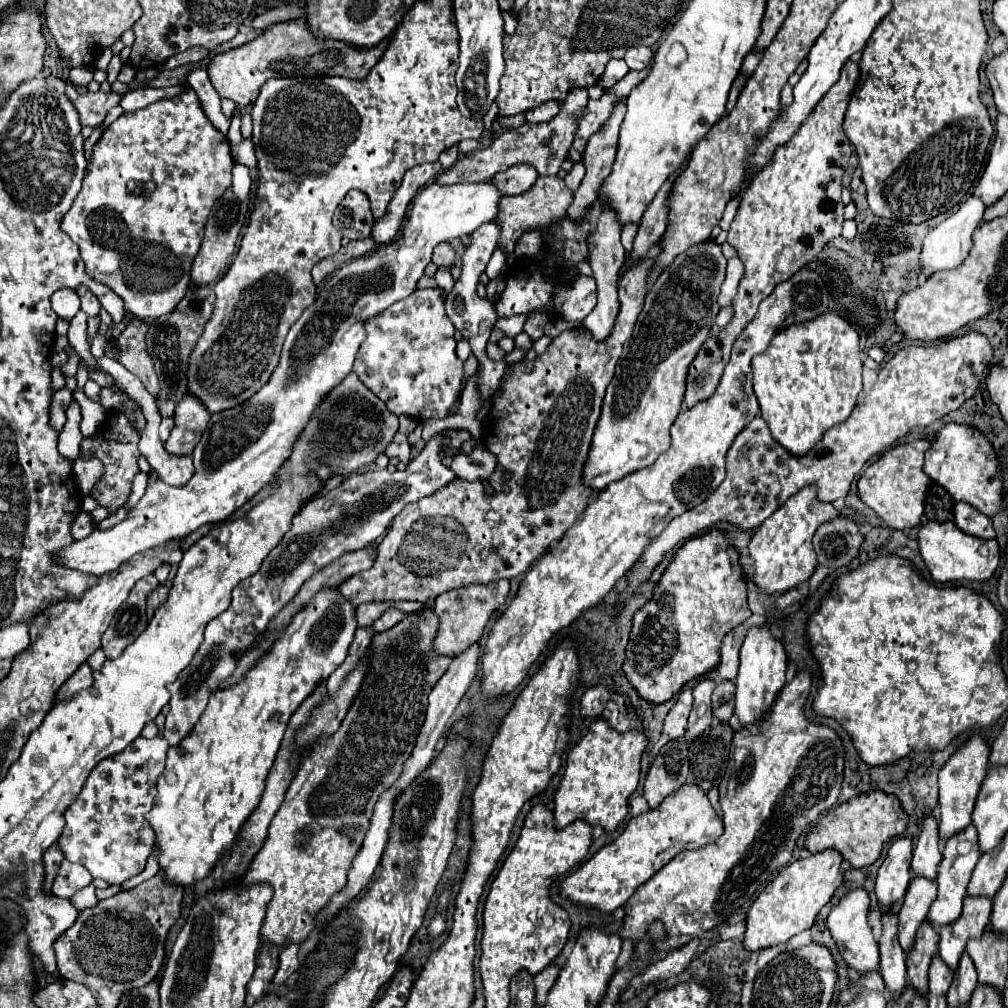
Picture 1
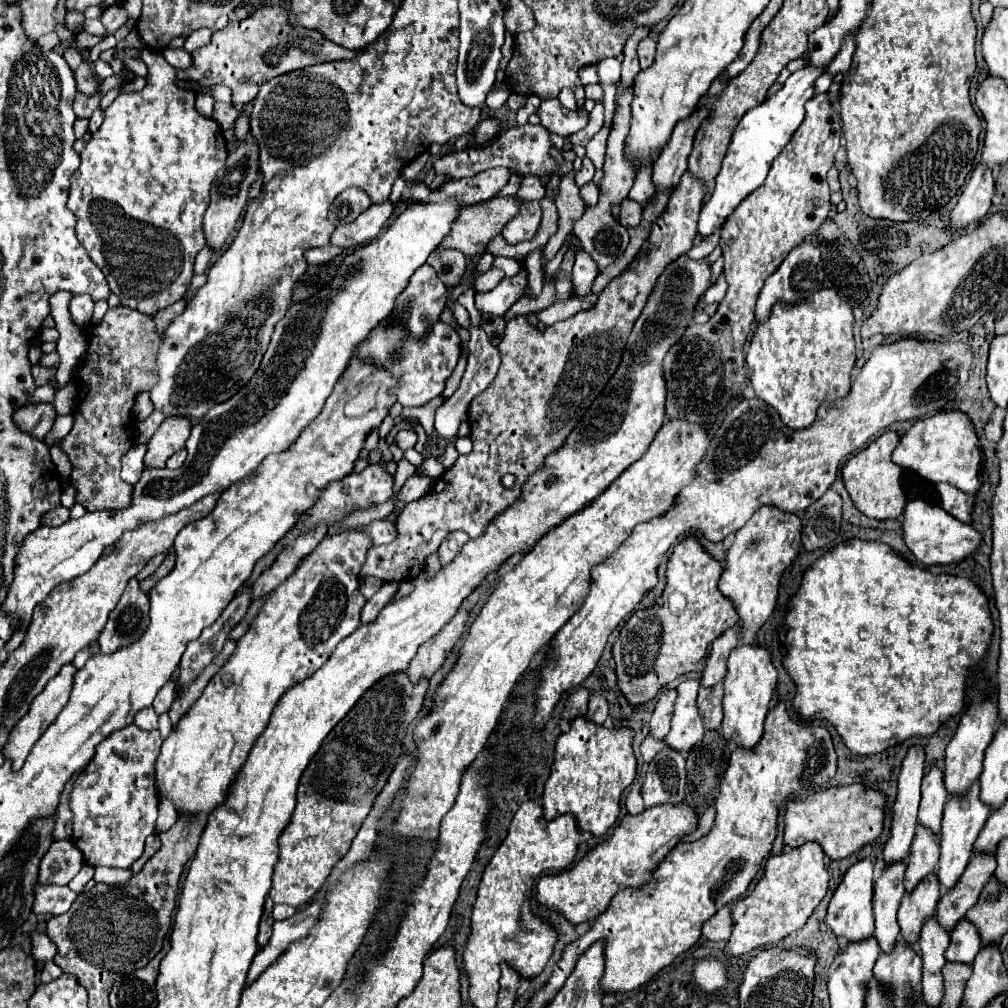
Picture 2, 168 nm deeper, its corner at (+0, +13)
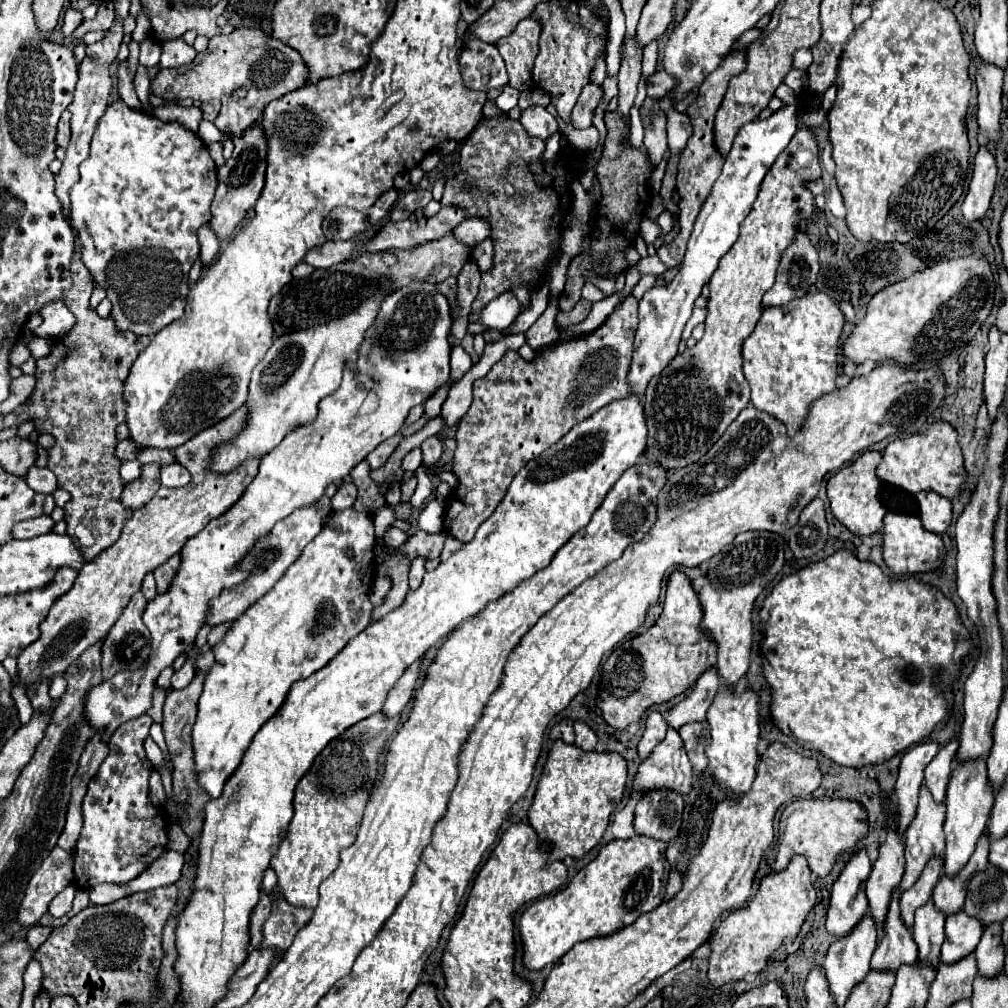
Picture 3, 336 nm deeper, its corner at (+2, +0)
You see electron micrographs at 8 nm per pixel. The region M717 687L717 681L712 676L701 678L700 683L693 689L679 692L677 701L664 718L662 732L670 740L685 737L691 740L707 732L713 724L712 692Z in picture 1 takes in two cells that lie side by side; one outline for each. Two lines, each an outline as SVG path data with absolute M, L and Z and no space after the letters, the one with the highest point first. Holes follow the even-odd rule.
M712 676L701 678L700 683L693 688L694 703L687 722L685 739L691 740L707 732L710 724L713 724L712 692L717 687L717 681L712 681Z
M684 689L679 692L677 701L664 718L662 732L670 740L679 740L687 730L687 722L694 703L693 689Z

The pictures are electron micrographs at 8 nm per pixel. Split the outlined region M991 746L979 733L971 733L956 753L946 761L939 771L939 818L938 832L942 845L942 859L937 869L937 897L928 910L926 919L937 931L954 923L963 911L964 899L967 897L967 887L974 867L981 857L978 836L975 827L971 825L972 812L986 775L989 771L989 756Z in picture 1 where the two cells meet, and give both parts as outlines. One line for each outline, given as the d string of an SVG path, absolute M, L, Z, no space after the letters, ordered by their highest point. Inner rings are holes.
M971 733L971 736L964 744L956 750L956 753L946 761L939 771L939 818L938 832L942 843L960 833L960 830L967 829L971 824L972 812L986 775L989 771L989 756L991 746L979 733Z
M971 824L967 829L960 830L960 833L955 833L943 843L942 859L938 865L936 876L937 897L926 915L930 926L937 931L954 923L962 914L964 899L967 897L967 887L980 857L977 832Z

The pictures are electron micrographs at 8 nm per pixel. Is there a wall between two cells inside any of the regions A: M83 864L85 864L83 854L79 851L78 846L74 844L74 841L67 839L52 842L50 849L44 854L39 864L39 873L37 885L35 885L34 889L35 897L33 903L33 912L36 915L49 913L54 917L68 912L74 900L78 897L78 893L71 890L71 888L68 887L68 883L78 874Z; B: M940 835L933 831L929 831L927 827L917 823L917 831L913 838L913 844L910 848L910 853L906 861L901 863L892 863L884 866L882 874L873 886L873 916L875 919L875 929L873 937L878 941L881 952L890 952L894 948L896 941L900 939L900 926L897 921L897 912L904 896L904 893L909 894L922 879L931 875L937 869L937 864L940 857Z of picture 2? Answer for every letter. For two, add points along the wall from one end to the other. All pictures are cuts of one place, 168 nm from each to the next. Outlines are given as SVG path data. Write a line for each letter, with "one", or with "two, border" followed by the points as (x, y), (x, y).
A: two, border (37, 885), (48, 883), (67, 885)
B: two, border (905, 861), (902, 878), (905, 892)

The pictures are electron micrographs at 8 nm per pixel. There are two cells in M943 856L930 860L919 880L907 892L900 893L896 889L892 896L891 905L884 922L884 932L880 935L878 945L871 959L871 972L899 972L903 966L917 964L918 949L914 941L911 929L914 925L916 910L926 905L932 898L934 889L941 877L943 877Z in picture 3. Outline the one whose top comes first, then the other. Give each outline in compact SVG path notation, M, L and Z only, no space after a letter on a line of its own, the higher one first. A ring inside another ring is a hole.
M943 856L930 860L916 884L907 892L900 894L900 918L909 930L914 925L916 910L931 900L936 884L943 877L943 869Z
M897 888L892 896L884 922L884 932L880 935L871 959L871 972L894 972L896 974L903 966L917 964L918 949L912 932L900 918L900 894Z

